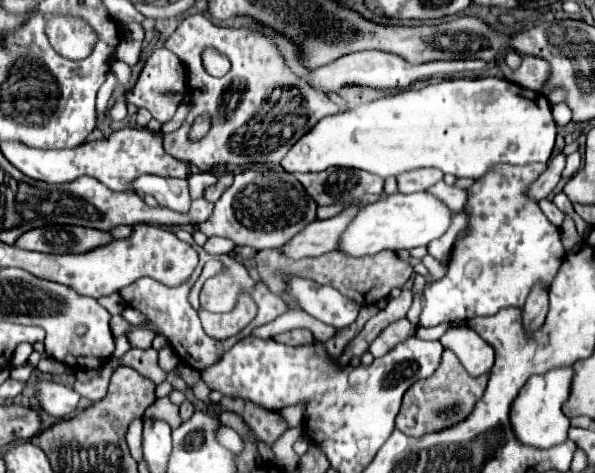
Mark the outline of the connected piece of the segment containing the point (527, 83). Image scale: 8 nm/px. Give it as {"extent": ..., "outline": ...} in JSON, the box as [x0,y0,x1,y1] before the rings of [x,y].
{"extent":[499,55,549,91],"outline":[[[523,55],[523,63],[515,71],[511,71],[503,59],[499,61],[499,67],[501,67],[507,81],[517,83],[517,85],[531,89],[531,91],[541,91],[541,83],[545,83],[549,77],[549,63],[539,57]]]}

